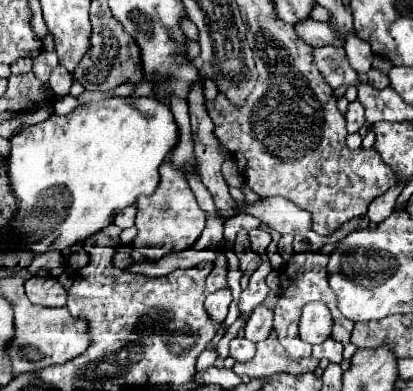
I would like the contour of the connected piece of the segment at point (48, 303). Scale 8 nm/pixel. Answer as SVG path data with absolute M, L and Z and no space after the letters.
M31 276L25 282L25 294L33 304L44 307L63 307L67 302L67 292L51 276Z

